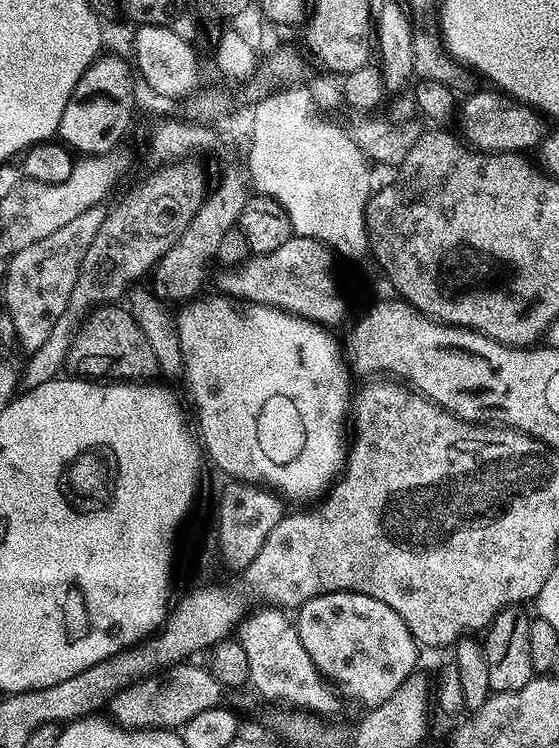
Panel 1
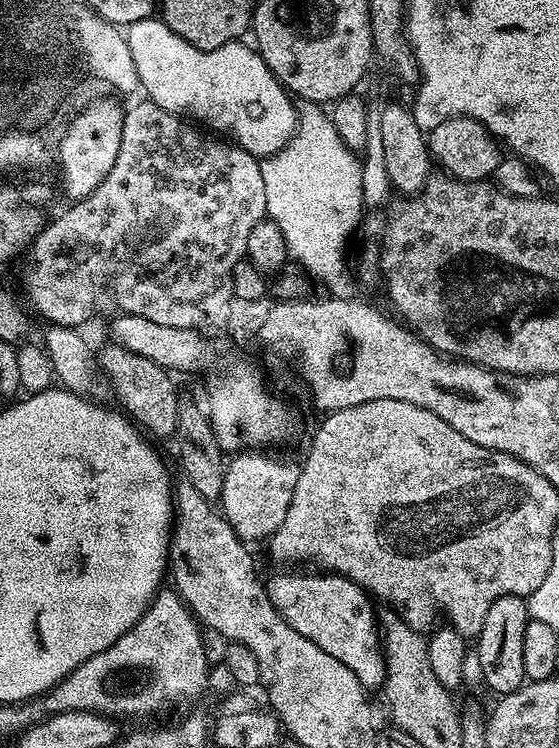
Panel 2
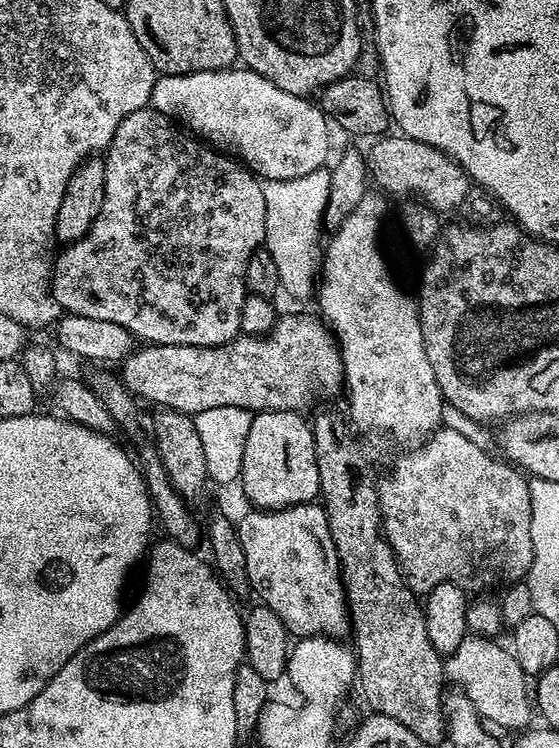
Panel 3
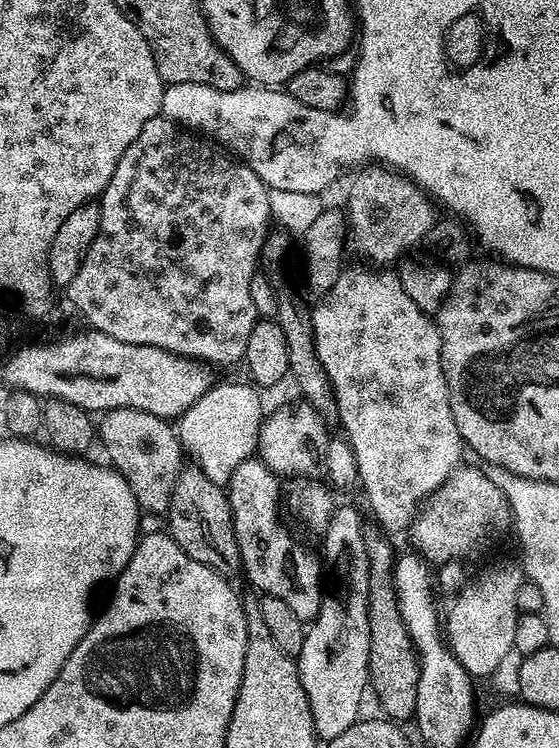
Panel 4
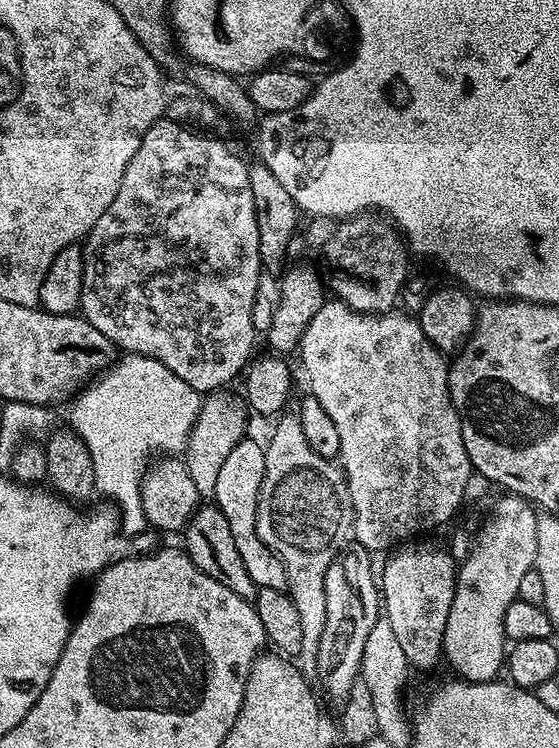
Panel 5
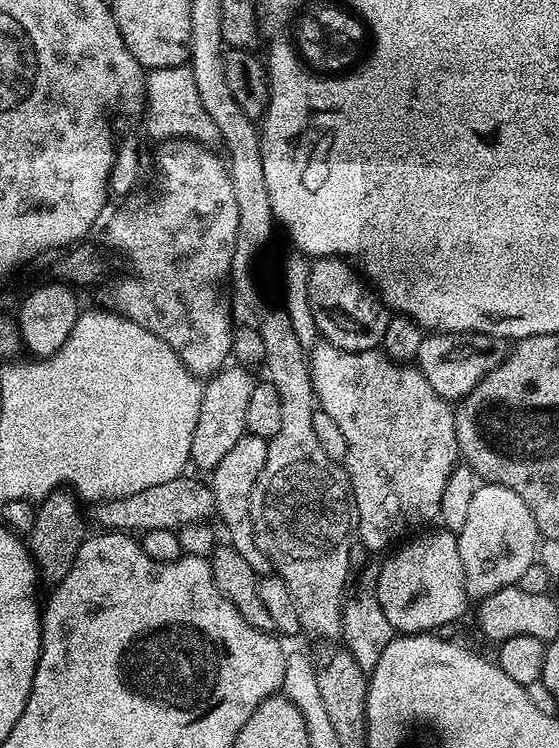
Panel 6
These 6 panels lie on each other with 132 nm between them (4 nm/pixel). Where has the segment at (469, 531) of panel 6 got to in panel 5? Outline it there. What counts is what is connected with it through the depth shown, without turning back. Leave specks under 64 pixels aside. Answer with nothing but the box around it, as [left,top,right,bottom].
[443,494,538,683]

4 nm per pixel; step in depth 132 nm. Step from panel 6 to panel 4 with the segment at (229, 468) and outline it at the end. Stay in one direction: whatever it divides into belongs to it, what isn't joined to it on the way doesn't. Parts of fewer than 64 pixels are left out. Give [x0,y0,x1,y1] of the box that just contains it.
[226,458,322,622]

